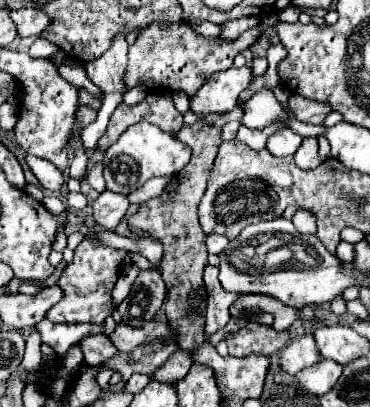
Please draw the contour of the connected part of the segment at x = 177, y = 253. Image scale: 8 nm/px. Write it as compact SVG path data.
M235 107L227 113L207 115L199 119L195 125L187 125L177 133L177 139L187 143L193 149L191 161L171 177L163 195L145 201L135 215L127 219L129 229L137 233L145 233L151 239L157 239L163 245L161 257L161 275L167 285L167 303L165 313L169 319L169 329L177 335L177 341L183 349L195 353L203 343L203 327L205 327L205 307L207 307L207 289L203 285L203 269L207 267L207 247L205 233L197 219L197 205L205 193L207 177L211 173L217 149L221 145L219 131L227 121L241 119L243 111Z

